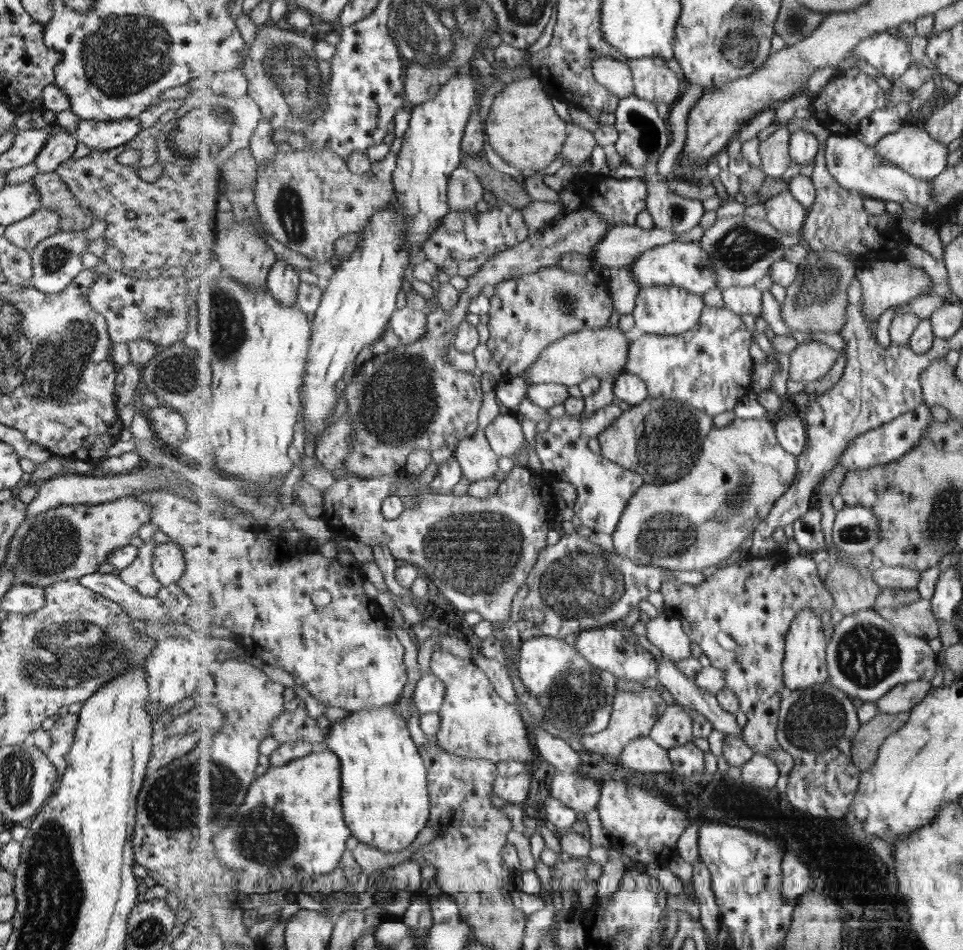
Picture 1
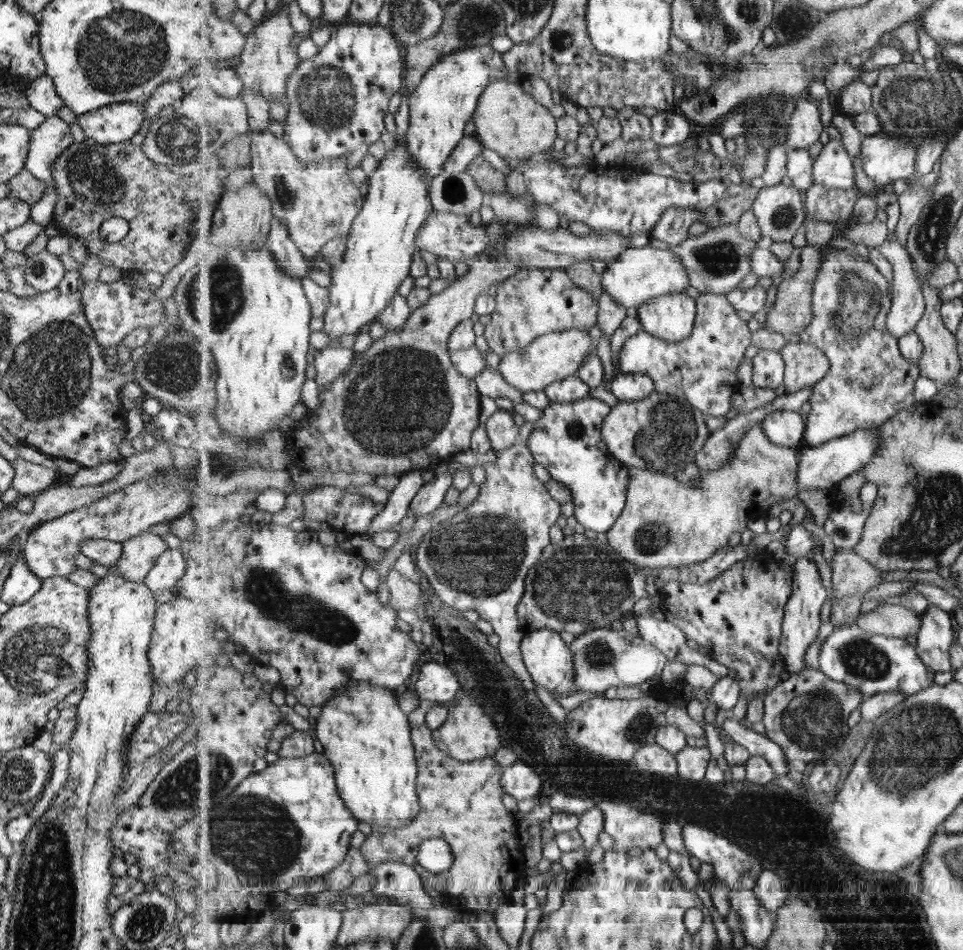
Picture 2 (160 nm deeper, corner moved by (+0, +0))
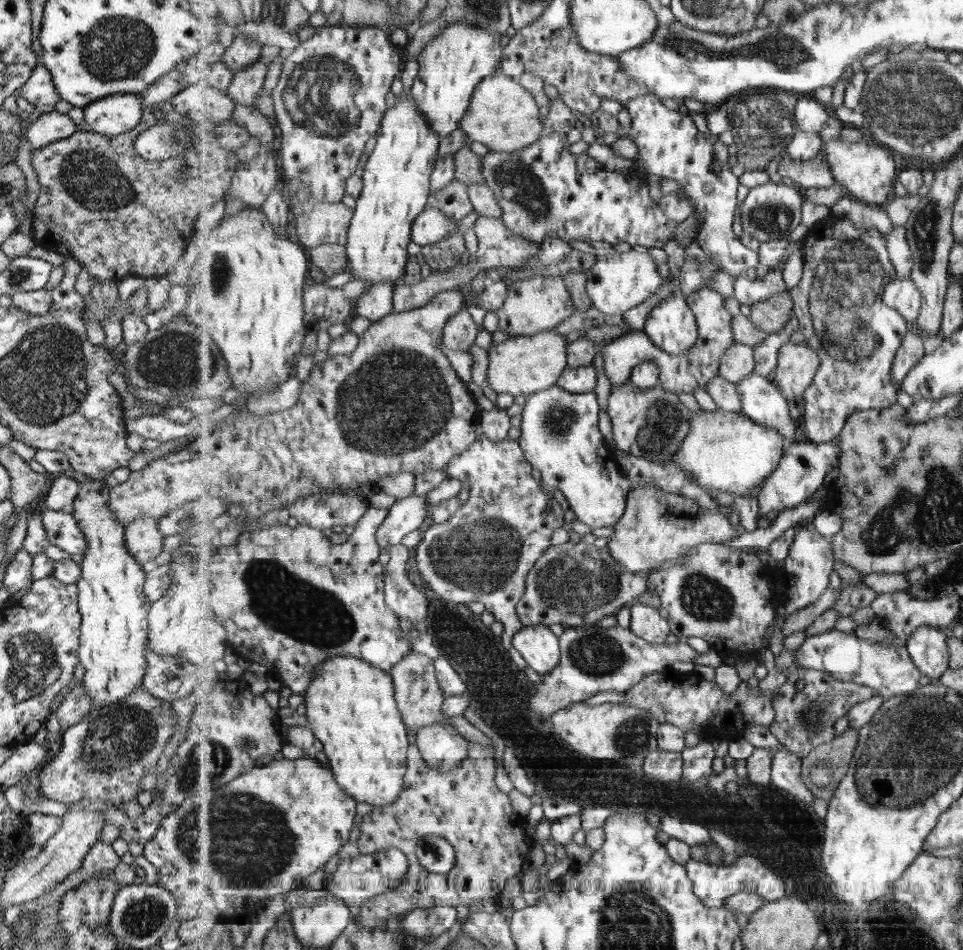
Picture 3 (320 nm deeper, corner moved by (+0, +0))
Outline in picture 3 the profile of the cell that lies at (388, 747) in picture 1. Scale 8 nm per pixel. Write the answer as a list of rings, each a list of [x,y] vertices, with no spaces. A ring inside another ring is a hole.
[[[353,655],[336,656],[326,660],[319,667],[314,683],[307,691],[306,719],[310,723],[314,736],[324,746],[324,753],[341,788],[357,802],[376,808],[385,808],[397,802],[405,786],[407,768],[407,748],[409,748],[409,729],[399,711],[396,691],[392,677],[369,664],[366,660]]]

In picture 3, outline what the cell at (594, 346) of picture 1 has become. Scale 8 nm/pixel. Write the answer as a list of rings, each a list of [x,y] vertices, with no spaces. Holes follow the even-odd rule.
[[[545,331],[532,335],[510,338],[498,345],[490,347],[490,360],[487,380],[497,394],[528,396],[551,388],[561,378],[569,364],[569,345],[567,338],[557,332]]]

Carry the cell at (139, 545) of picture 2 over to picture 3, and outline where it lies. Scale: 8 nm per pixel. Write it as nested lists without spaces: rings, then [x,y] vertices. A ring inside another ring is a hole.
[[[141,515],[124,526],[126,551],[145,569],[163,550],[161,540],[164,536],[159,532],[157,523],[152,516]]]

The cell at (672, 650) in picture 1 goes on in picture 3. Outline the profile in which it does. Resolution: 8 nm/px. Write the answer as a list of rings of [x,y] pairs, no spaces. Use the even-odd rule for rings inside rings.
[[[636,603],[629,606],[631,619],[629,628],[651,644],[670,644],[674,641],[670,621],[665,620],[659,610],[647,604]]]

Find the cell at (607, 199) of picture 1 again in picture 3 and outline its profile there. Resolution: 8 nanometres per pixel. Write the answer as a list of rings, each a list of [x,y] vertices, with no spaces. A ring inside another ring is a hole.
[[[555,130],[517,152],[489,150],[482,157],[482,173],[497,203],[503,208],[503,222],[507,228],[532,242],[543,242],[555,233],[567,242],[606,241],[612,245],[627,242],[632,248],[665,249],[667,240],[673,238],[677,226],[695,214],[695,203],[691,203],[689,195],[676,190],[662,196],[655,204],[647,179],[643,182],[642,175],[617,172],[612,176],[587,153],[573,154],[567,133]]]

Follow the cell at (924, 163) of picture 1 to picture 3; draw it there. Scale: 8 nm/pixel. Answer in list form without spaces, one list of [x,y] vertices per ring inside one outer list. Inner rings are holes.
[[[838,138],[824,143],[821,151],[836,182],[846,188],[850,197],[878,207],[887,202],[887,196],[894,190],[898,178],[893,151],[879,144],[867,144],[863,140],[848,142]]]

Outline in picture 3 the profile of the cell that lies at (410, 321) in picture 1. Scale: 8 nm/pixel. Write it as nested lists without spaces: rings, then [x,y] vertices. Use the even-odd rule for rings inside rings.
[[[383,283],[366,289],[355,302],[356,313],[372,322],[379,322],[381,317],[393,313],[393,287],[394,283]]]

